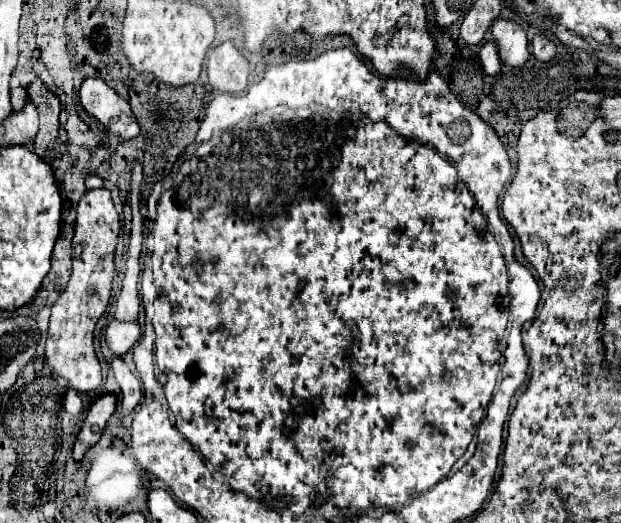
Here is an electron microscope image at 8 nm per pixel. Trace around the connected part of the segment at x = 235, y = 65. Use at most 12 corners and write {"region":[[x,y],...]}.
{"region":[[233,41],[213,47],[207,75],[213,89],[237,95],[249,65]]}

